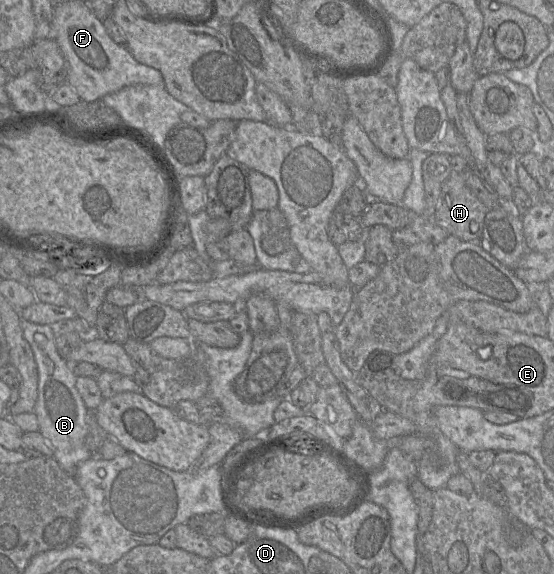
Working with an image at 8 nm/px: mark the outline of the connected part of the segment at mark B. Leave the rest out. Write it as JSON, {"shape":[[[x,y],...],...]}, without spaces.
{"shape":[[[22,319],[21,329],[24,339],[31,347],[38,370],[38,395],[33,412],[38,419],[39,432],[53,449],[53,458],[59,466],[74,477],[78,465],[93,456],[86,446],[88,408],[76,389],[76,375],[72,365],[56,349],[50,325]]]}

